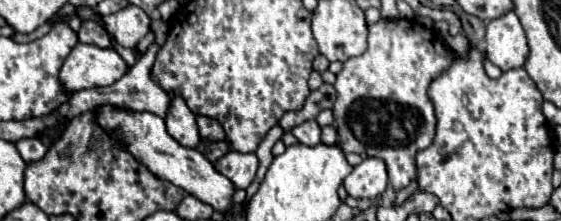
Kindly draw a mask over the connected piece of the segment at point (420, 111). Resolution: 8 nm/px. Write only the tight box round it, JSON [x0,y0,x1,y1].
[333,20,453,190]

